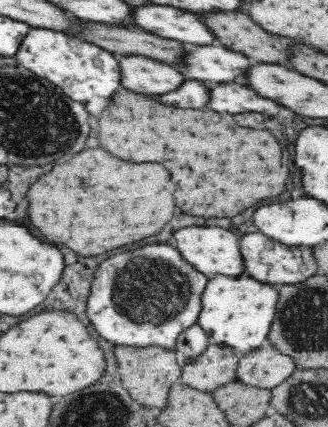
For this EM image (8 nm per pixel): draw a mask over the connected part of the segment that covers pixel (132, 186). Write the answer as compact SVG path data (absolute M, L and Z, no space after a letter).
M87 149L67 163L55 165L51 173L43 175L35 185L29 187L27 217L31 221L31 229L47 237L47 241L55 241L55 245L67 245L67 249L75 249L75 253L81 255L101 255L107 253L107 249L119 249L121 245L161 231L175 211L173 191L175 183L159 163L129 163L107 153L105 149Z

